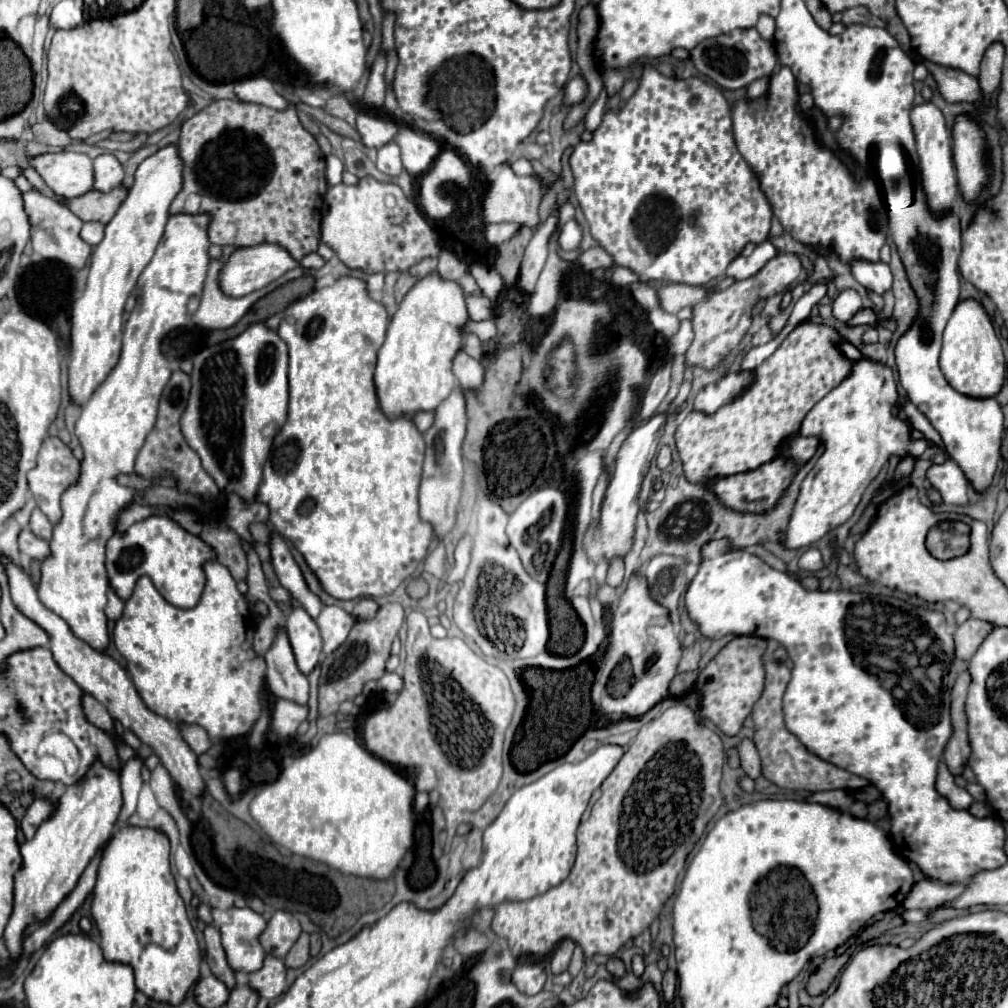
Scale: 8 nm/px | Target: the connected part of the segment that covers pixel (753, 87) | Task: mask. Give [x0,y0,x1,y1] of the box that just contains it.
[747,78,769,100]

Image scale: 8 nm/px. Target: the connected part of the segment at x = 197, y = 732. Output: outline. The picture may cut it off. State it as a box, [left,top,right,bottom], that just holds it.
[179,726,211,755]

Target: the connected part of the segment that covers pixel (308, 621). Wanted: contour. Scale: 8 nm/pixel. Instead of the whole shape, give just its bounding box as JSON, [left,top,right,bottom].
[285,608,321,674]

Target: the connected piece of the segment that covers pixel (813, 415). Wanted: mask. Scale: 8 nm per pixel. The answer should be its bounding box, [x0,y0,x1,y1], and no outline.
[785,356,929,548]

